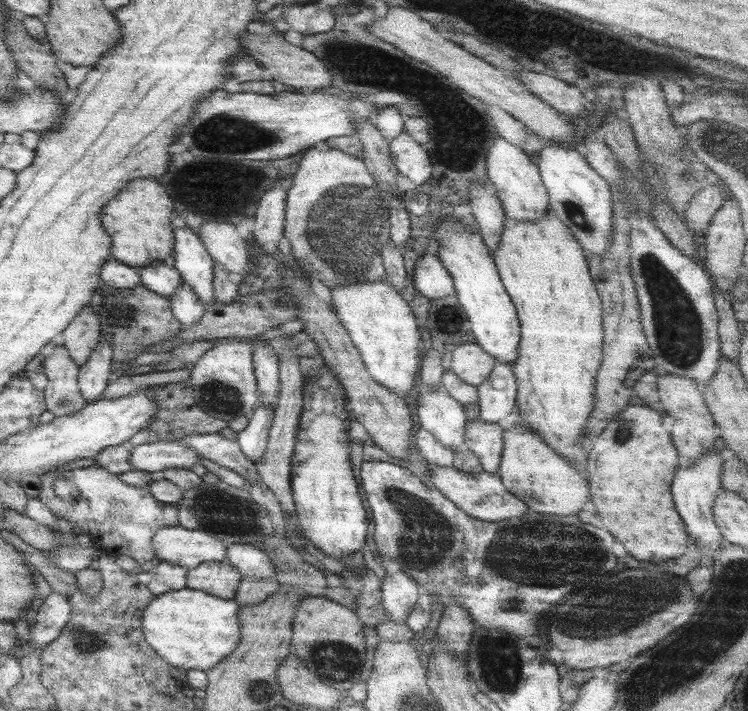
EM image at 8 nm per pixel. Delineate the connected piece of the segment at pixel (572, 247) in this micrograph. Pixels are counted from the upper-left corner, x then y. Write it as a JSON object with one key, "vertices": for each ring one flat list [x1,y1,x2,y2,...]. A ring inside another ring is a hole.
{"vertices":[[551,212,545,216,545,218,539,218,537,222,533,224,521,224,521,222,513,222,513,220,505,220,503,224,503,234,501,234,501,242,493,254,493,260,495,260,495,266,497,266,497,272,499,272,499,278,501,278,501,284,503,284,503,290,509,294,511,302,513,302,513,308,517,312,517,320,519,320,519,326,521,326,521,340,519,340,519,354,517,354,517,360,513,364,513,380,515,380,515,388,517,388,517,396,515,396,515,412,519,412,519,420,525,428,529,428,533,434,537,432,541,442,547,444,551,450,555,450,555,454,559,458,565,458,573,468,577,468,581,474,585,472,585,456,583,456,583,450,577,442,585,442,581,436,583,436,583,428,587,426,587,418,589,418,589,412,593,408,593,388,595,388,595,372,599,368,599,360,601,360,601,306,599,306,599,296,593,288,593,282,589,278,589,262,585,260,585,252,583,248,579,246,579,242,575,240,575,236,571,234,571,230,559,220,555,218]]}

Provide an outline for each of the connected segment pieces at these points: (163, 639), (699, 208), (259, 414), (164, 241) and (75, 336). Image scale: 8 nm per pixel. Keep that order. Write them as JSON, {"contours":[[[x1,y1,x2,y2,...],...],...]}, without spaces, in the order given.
{"contours":[[[173,590,173,592,165,592,159,598,151,600,143,612,143,636,145,642,153,648,153,652,167,662,173,668,183,668,187,670,187,674,183,676,185,686,191,686,195,690,205,690,207,688,207,672,213,670,219,662,223,662,223,658,227,658,227,654,231,654,235,650,235,646,239,646,239,638,241,638,241,620,239,620,239,604,235,600,223,600,223,598,213,598,209,594,203,594,199,590]],[[713,184,713,186,705,186,705,188,697,190,691,196,691,200,687,204,687,210,685,210,685,222,687,222,687,226,691,230,695,230,697,234,701,234,709,226,713,214,727,200,723,196,723,192,725,190,723,190,721,184]],[[255,406,253,410,255,410,253,418,247,422,247,426,241,432,237,432,237,444,241,454,257,466,267,448,269,428,273,422,273,410,267,410,263,406]],[[135,178,135,182,129,182,111,202,107,202,107,206,103,206,101,222,111,238,111,258,105,260,99,270,101,284,113,286,117,290,139,288,141,268,151,266,153,262,165,262,167,258,173,258,173,212,175,206,167,190,151,178]],[[85,306,75,316,75,320,71,320,71,324,61,332,61,338,69,360,77,366,83,366,87,358,91,358,95,346,101,342,97,314,91,314,91,310]]]}

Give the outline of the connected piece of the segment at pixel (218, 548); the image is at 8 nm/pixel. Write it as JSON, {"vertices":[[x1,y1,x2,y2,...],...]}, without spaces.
{"vertices":[[179,526,157,530,151,540,153,552,161,562,179,564,187,570,197,568,203,562,225,562,227,546,201,530,185,530]]}

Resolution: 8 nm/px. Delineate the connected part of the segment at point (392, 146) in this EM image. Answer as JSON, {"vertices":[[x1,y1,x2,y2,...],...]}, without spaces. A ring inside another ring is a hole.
{"vertices":[[401,132,389,142,389,154,395,170,411,180,415,186,425,182,431,174,431,162,421,144,417,144,407,132]]}

